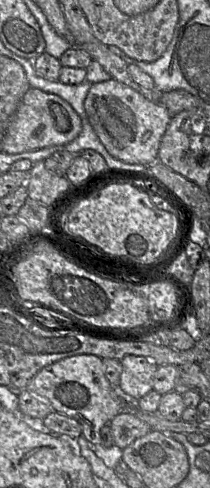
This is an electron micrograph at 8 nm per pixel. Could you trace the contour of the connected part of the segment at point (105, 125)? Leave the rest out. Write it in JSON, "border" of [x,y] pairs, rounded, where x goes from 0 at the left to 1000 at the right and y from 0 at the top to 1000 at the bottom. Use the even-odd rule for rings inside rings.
{"border":[[[543,162],[433,174],[400,205],[410,240],[510,311],[557,328],[610,336],[719,338],[752,328],[767,287],[814,248],[795,221],[752,207],[690,201],[676,193]]]}

